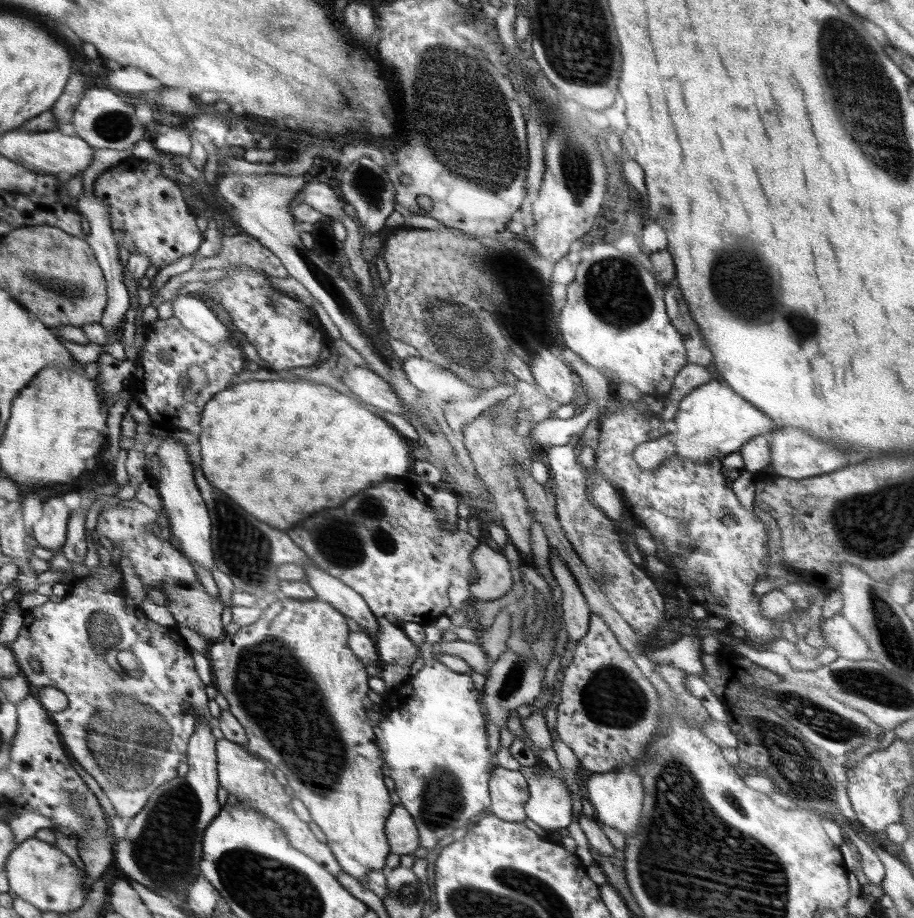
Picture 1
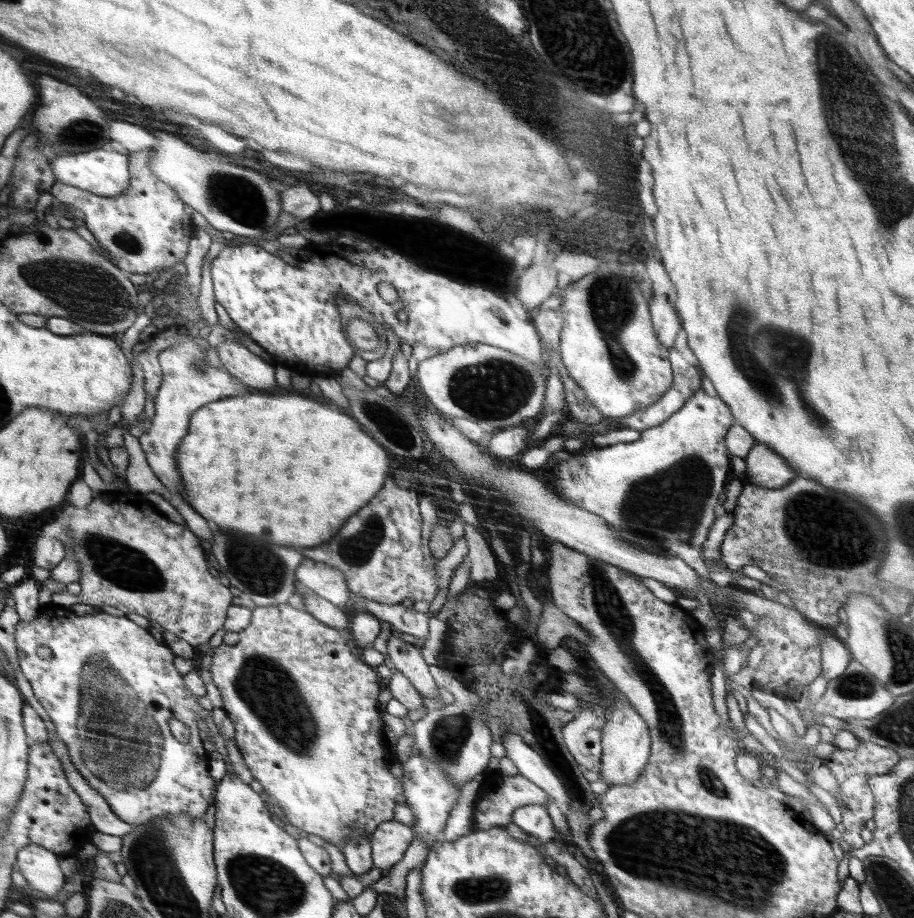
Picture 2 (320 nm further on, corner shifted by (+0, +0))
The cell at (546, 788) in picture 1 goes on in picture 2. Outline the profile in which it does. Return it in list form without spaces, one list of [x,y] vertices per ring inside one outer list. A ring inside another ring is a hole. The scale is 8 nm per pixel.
[[[539,804],[521,806],[512,813],[511,820],[524,833],[533,836],[541,843],[550,843],[550,840],[556,836],[546,806],[540,806]]]

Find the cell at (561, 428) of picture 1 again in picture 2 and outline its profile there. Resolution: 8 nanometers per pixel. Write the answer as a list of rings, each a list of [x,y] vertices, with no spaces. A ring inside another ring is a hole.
[[[521,425],[508,427],[490,438],[486,450],[496,458],[508,458],[526,450],[530,432]]]

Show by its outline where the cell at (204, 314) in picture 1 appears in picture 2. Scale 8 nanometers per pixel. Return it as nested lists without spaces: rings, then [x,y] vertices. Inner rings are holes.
[[[222,343],[214,348],[225,370],[241,383],[250,386],[248,390],[270,390],[276,386],[274,368],[262,358],[252,354],[240,344]]]

